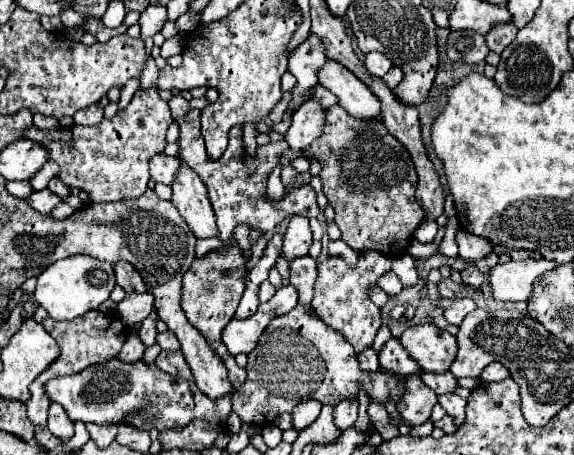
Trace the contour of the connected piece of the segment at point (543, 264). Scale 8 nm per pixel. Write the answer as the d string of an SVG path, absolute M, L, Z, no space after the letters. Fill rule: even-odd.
M527 258L521 262L507 262L507 264L497 264L491 268L491 286L493 286L493 296L497 300L529 300L533 292L533 284L549 270L557 268L555 260L547 258Z

